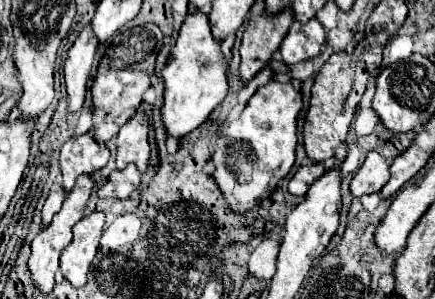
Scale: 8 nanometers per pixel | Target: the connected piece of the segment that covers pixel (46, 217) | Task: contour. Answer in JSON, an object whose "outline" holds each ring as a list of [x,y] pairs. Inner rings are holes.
{"outline":[[[56,184],[56,186],[50,188],[50,194],[48,194],[48,198],[44,202],[44,208],[42,208],[42,222],[44,224],[50,224],[52,222],[52,216],[60,210],[64,198],[66,198],[66,192],[62,190],[62,186]]]}

